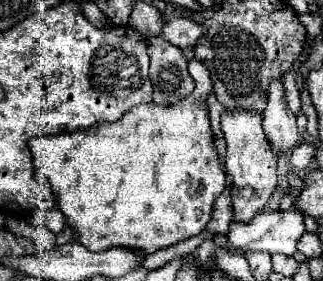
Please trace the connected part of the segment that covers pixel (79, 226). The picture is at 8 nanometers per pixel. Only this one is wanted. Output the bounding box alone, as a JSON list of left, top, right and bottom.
[28,61,227,253]

